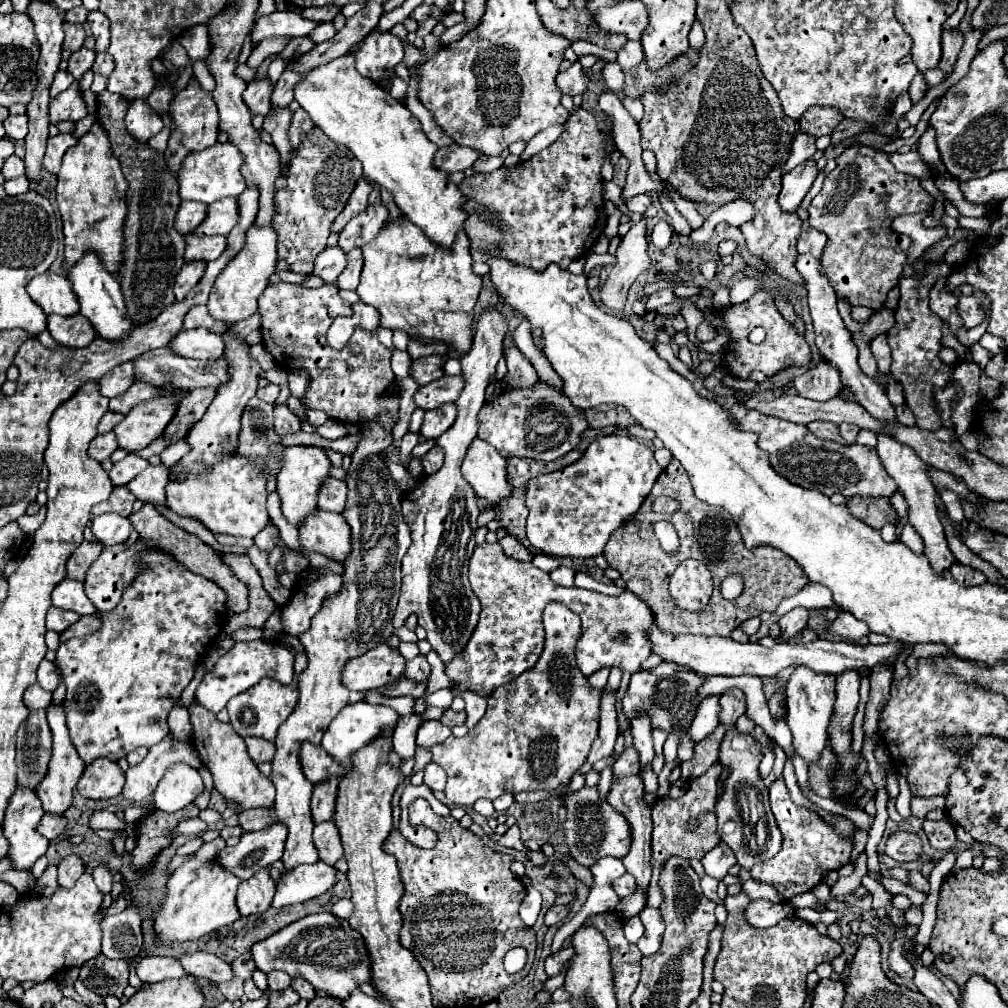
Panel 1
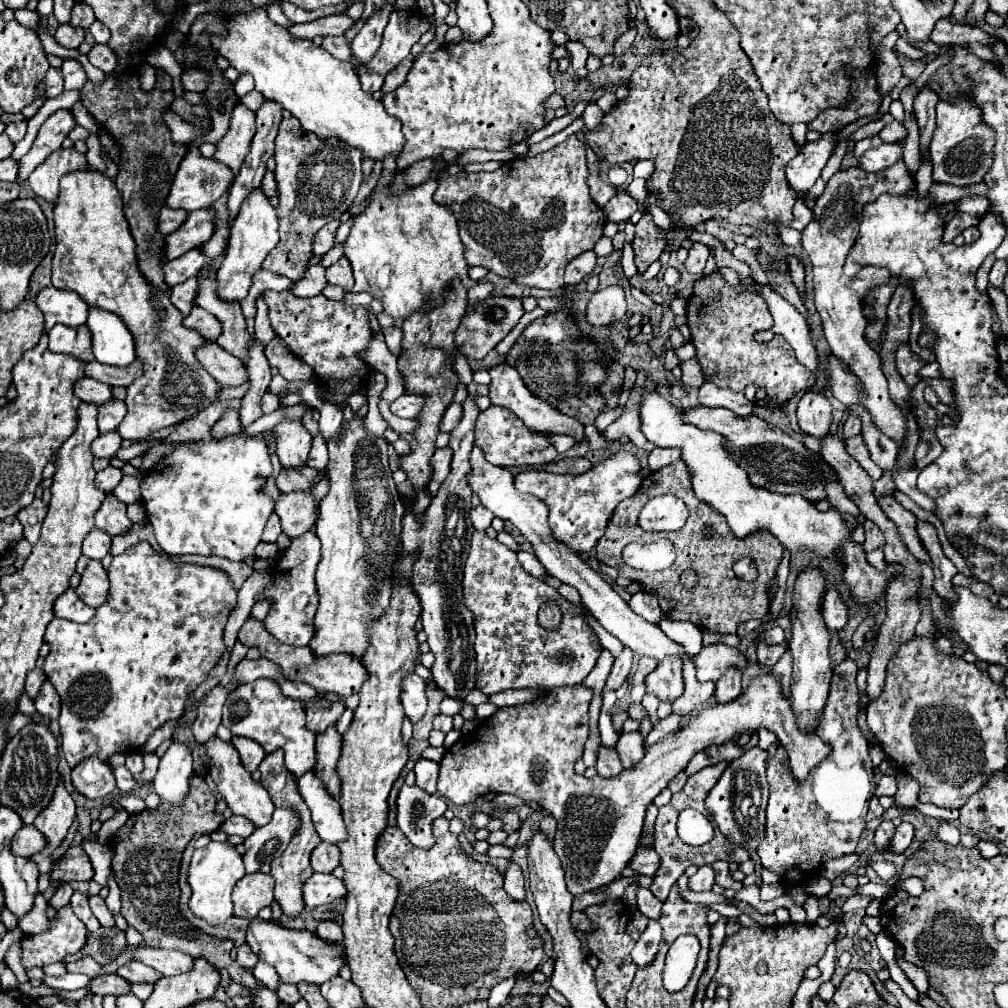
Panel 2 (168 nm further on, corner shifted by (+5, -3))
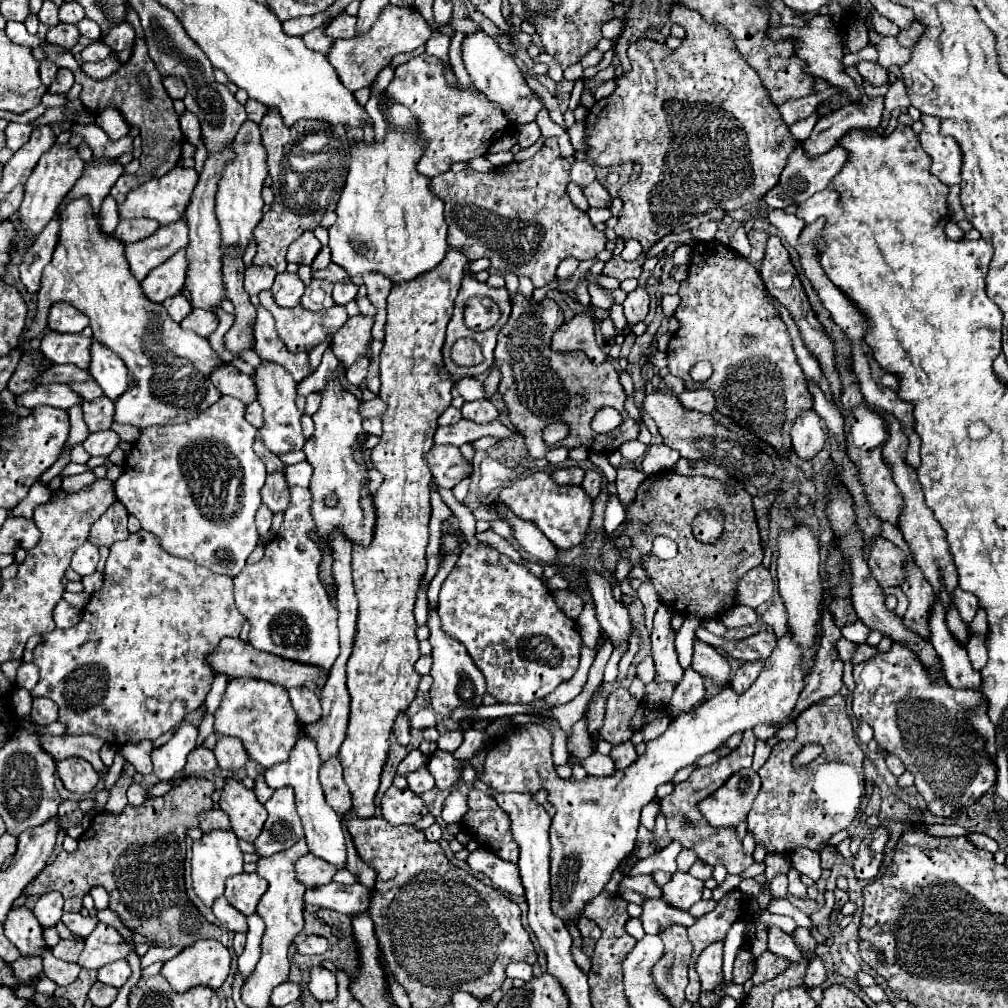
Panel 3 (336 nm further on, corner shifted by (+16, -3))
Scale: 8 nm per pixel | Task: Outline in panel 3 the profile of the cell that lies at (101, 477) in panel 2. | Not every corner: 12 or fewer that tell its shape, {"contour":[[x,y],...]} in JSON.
{"contour":[[94,472],[68,476],[62,482],[64,492],[78,492],[96,480]]}

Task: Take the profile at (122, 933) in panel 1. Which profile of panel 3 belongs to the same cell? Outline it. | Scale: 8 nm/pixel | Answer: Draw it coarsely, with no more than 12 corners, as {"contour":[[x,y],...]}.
{"contour":[[60,940],[54,956],[76,962],[84,942]]}

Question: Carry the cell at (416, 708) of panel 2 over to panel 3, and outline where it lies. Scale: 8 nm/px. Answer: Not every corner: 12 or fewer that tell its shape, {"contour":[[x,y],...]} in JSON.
{"contour":[[406,712],[394,722],[394,736],[400,746],[410,742],[410,722]]}

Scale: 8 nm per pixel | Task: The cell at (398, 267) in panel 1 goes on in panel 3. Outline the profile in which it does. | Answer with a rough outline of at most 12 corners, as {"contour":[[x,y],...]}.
{"contour":[[380,96],[330,226],[350,276],[412,280],[446,256],[412,112]]}

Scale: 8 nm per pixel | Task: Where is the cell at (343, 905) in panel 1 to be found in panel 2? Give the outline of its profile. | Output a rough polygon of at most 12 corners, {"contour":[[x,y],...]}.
{"contour":[[323,920],[319,936],[329,942],[341,942],[343,930],[335,920]]}

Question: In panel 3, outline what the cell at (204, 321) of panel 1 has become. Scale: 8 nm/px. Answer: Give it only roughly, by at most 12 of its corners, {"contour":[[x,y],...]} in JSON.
{"contour":[[194,308],[180,322],[202,338],[216,330],[214,312]]}

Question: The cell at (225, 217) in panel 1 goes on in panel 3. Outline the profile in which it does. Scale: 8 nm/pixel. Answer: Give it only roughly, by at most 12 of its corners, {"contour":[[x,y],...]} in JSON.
{"contour":[[188,224],[160,226],[152,236],[124,246],[140,282],[188,244]]}

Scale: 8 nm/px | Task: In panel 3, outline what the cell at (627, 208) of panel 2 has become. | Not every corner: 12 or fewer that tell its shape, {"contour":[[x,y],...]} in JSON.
{"contour":[[598,180],[584,186],[594,208],[608,208],[612,196]]}

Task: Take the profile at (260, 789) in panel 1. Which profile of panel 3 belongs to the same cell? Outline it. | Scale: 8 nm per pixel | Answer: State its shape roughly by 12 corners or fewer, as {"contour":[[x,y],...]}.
{"contour":[[228,778],[220,808],[232,832],[254,842],[266,808],[242,782]]}

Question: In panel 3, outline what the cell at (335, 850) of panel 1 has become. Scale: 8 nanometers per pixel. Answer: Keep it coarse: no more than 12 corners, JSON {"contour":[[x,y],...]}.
{"contour":[[312,854],[296,862],[306,888],[330,884],[336,868]]}

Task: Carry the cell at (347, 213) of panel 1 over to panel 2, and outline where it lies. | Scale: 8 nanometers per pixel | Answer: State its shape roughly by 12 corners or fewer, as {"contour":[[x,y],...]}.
{"contour":[[331,220],[313,240],[315,256],[327,254],[335,244],[341,220]]}

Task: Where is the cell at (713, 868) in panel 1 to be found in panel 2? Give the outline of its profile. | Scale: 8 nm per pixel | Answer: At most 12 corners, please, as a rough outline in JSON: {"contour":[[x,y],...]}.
{"contour":[[701,866],[691,878],[689,888],[695,892],[711,890],[715,870]]}

